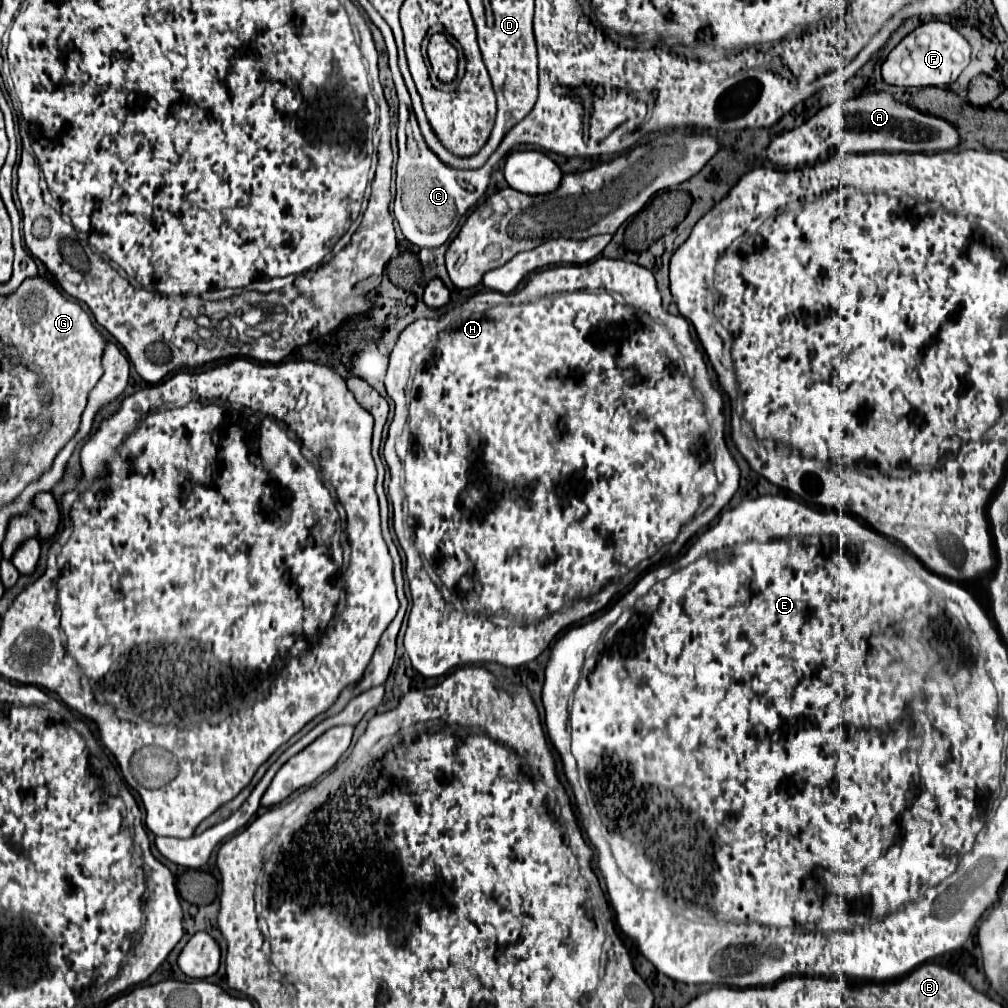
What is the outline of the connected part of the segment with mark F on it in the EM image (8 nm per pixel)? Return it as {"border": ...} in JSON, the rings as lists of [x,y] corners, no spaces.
{"border":[[[939,20],[921,24],[911,34],[907,34],[887,56],[883,64],[883,78],[893,86],[947,86],[957,80],[957,76],[969,64],[971,46],[969,42],[951,26]]]}

